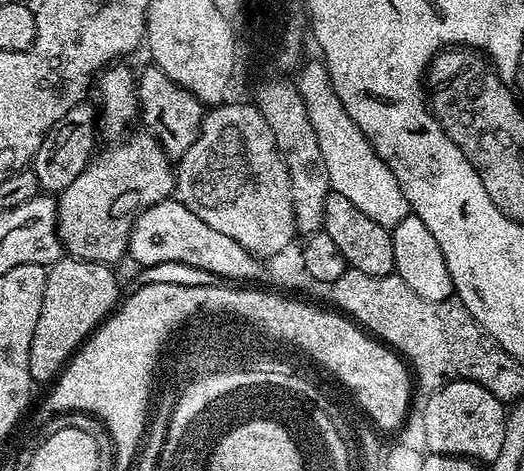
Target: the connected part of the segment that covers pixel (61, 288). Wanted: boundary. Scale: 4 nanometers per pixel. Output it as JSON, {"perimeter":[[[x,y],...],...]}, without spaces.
{"perimeter":[[[64,256],[47,269],[47,278],[45,279],[45,299],[41,299],[41,315],[37,315],[37,328],[33,330],[33,343],[29,343],[29,371],[31,372],[32,382],[47,381],[54,382],[55,378],[63,371],[64,365],[75,356],[75,350],[111,316],[113,310],[120,304],[121,292],[119,293],[119,281],[115,278],[116,270],[110,265],[102,265],[96,261],[82,261],[80,257]]]}

